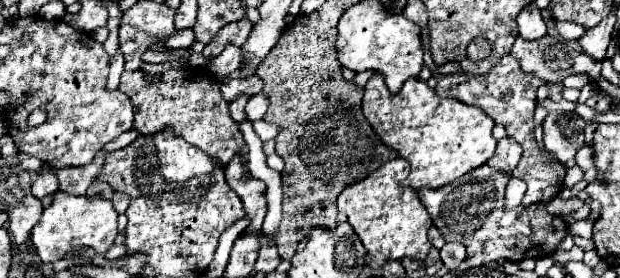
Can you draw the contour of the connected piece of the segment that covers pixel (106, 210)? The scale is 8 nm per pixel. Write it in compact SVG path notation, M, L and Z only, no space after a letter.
M58 190L52 198L54 198L52 204L48 208L44 208L42 218L32 228L32 234L30 234L30 240L32 240L40 260L56 262L56 260L68 256L70 248L74 248L74 246L92 246L96 252L104 254L118 234L118 228L116 228L118 212L114 210L112 202L102 196L92 196L92 198L74 196L74 194L68 194L66 190Z

